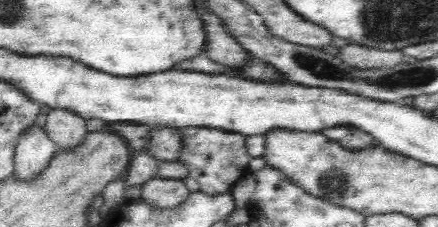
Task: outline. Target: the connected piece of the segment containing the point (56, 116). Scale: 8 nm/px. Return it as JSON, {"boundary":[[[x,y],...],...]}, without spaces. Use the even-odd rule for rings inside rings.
{"boundary":[[[64,109],[51,110],[47,116],[44,130],[57,149],[68,151],[84,143],[88,131],[82,117]]]}

